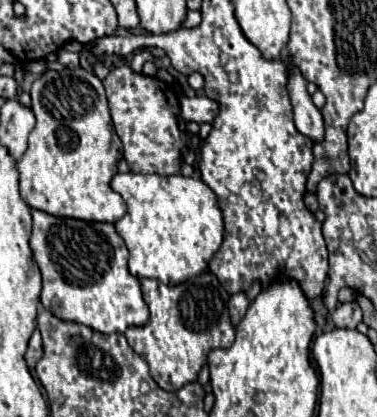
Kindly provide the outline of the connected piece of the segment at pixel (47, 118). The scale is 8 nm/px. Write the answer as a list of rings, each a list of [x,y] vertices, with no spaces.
[[[82,68],[62,72],[48,70],[30,90],[36,126],[28,138],[28,150],[18,160],[20,196],[36,210],[60,218],[114,224],[126,214],[126,204],[110,188],[122,142],[112,128],[112,118],[102,82]]]

